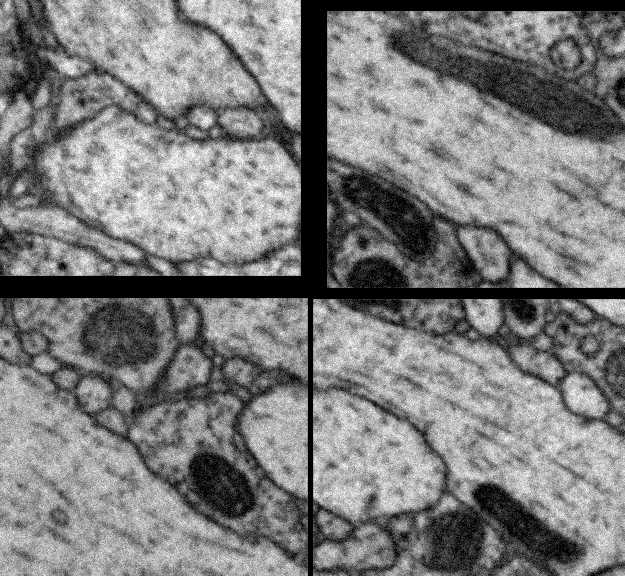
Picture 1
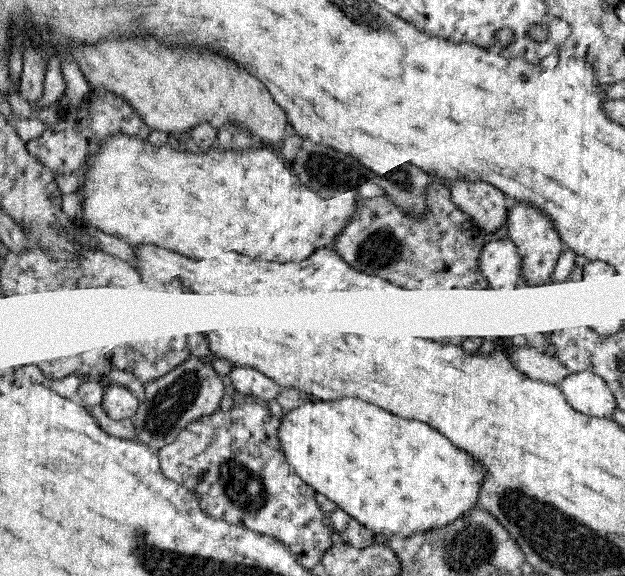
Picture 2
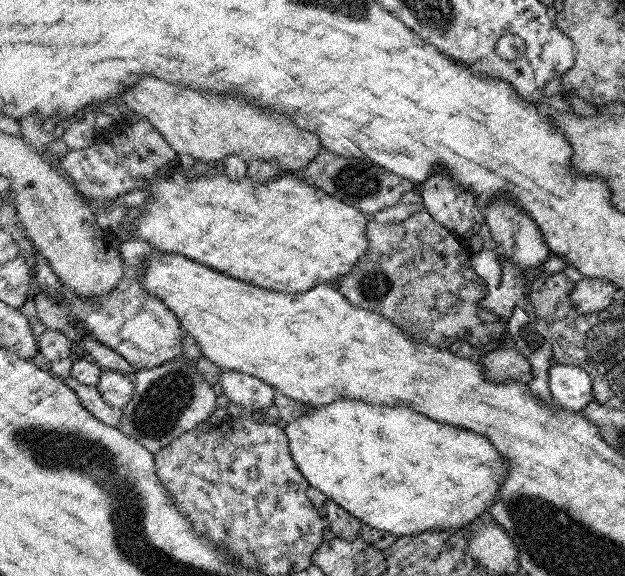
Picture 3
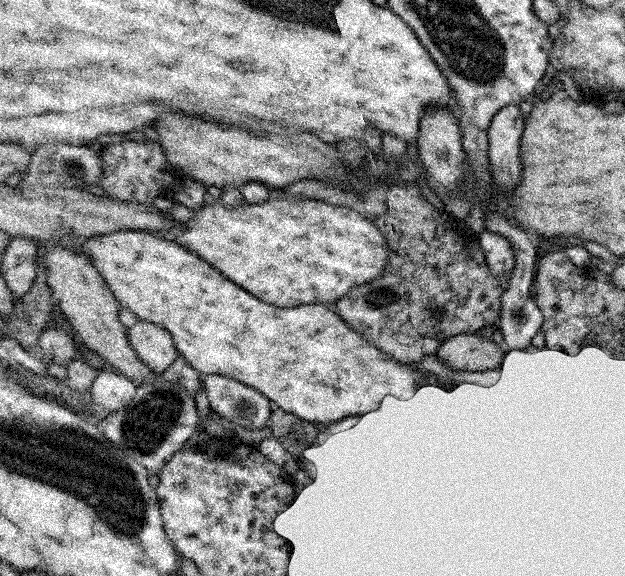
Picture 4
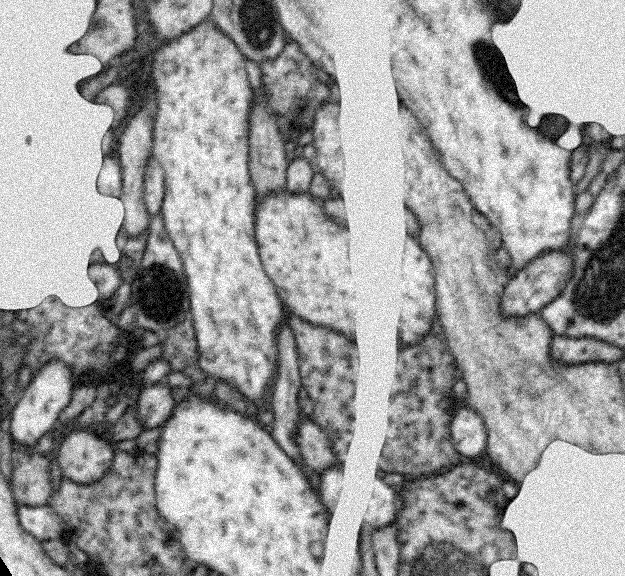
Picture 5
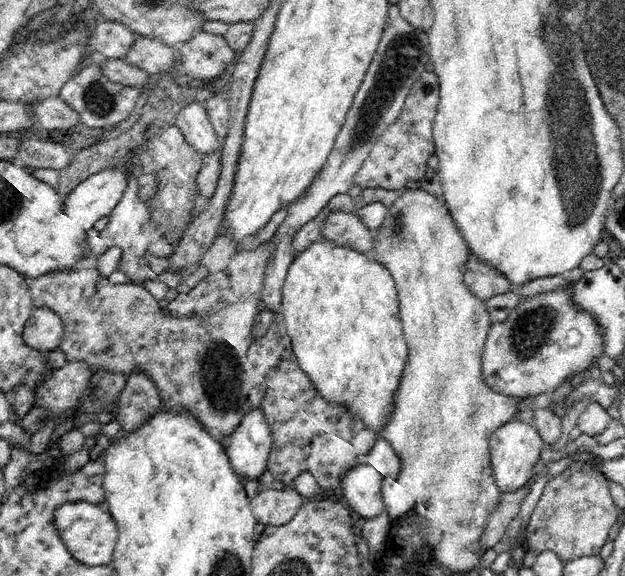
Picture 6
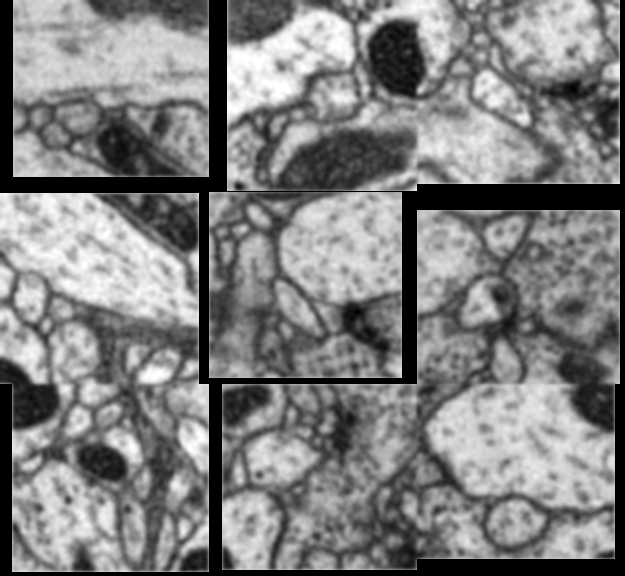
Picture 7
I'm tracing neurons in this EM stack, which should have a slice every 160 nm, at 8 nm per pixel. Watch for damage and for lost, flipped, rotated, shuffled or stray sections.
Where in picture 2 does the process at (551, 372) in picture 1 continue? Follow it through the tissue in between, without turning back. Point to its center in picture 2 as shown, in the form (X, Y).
(536, 364)

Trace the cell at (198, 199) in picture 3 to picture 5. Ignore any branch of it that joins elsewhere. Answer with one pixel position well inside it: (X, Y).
(323, 275)

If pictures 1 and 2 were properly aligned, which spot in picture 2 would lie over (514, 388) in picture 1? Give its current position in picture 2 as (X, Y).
(531, 391)

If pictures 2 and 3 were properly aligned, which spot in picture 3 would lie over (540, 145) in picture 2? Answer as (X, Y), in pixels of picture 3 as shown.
(518, 167)

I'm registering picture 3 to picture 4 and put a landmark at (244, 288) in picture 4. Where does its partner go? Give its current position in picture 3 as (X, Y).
(250, 284)

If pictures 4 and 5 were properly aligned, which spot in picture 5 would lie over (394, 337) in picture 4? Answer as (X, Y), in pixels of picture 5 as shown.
(315, 372)

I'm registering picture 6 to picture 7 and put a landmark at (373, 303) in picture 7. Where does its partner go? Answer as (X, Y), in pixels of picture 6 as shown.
(288, 357)

